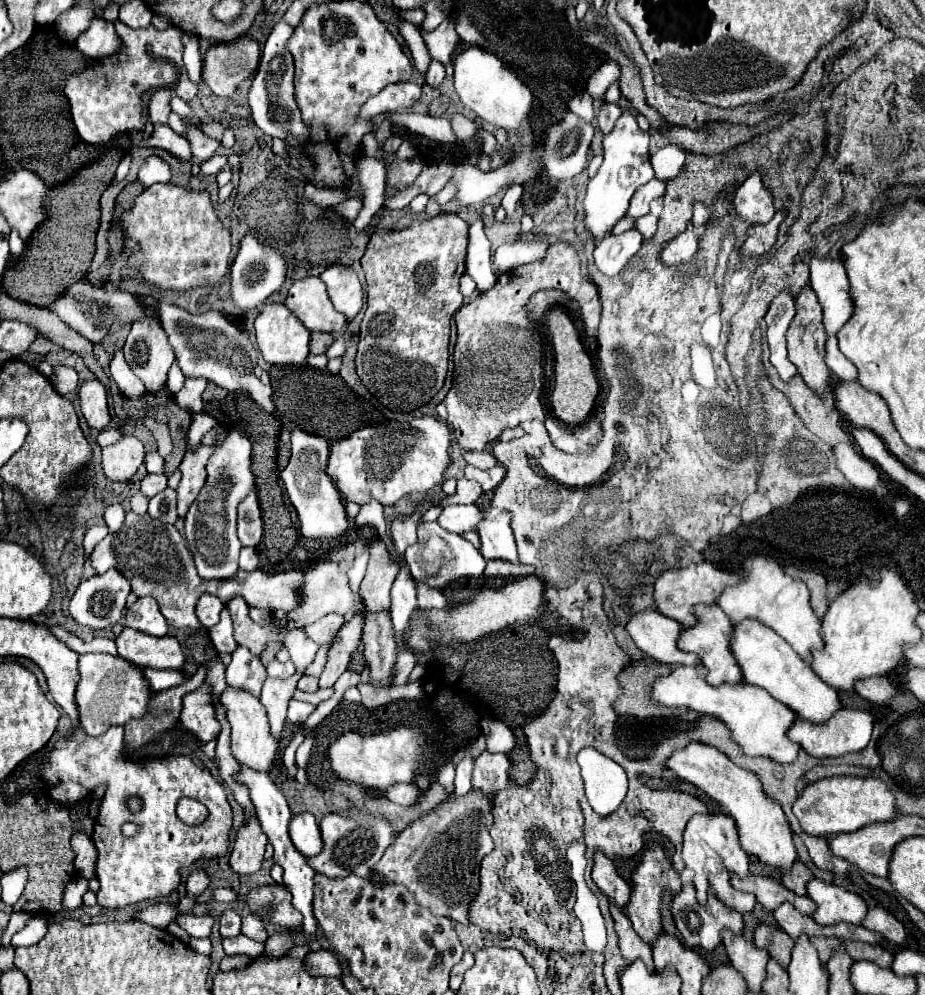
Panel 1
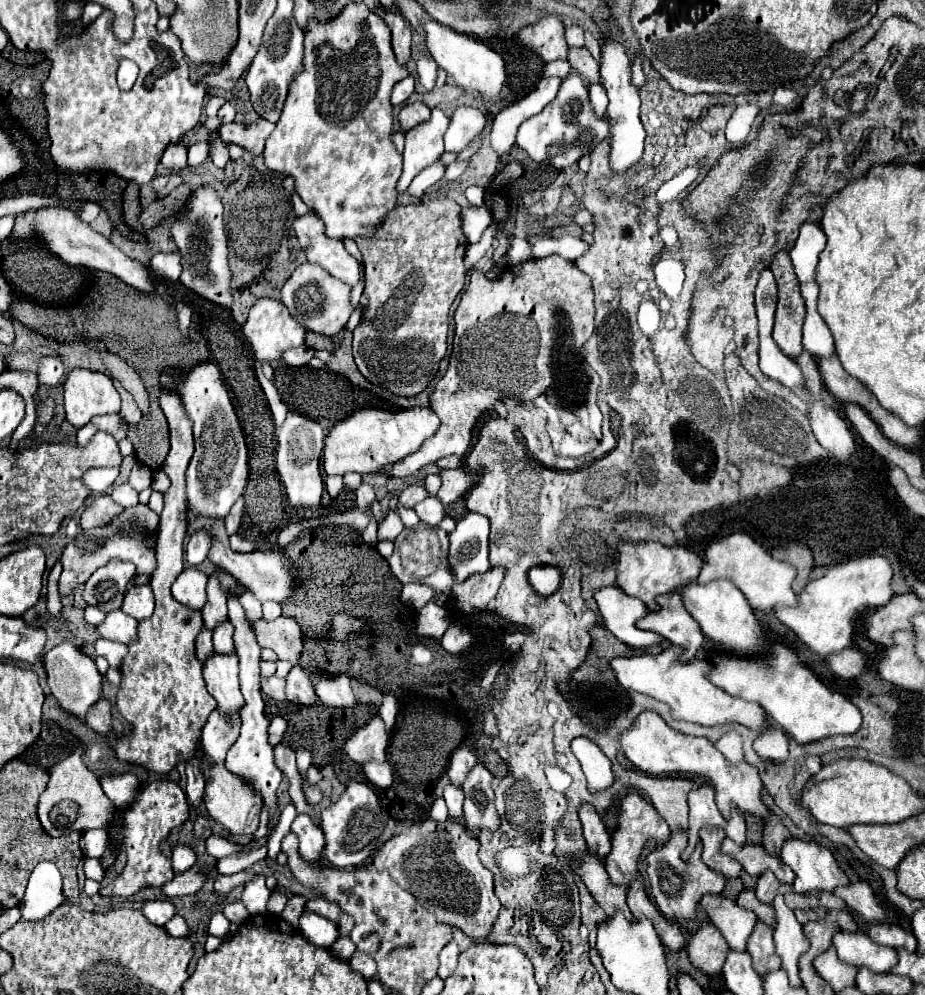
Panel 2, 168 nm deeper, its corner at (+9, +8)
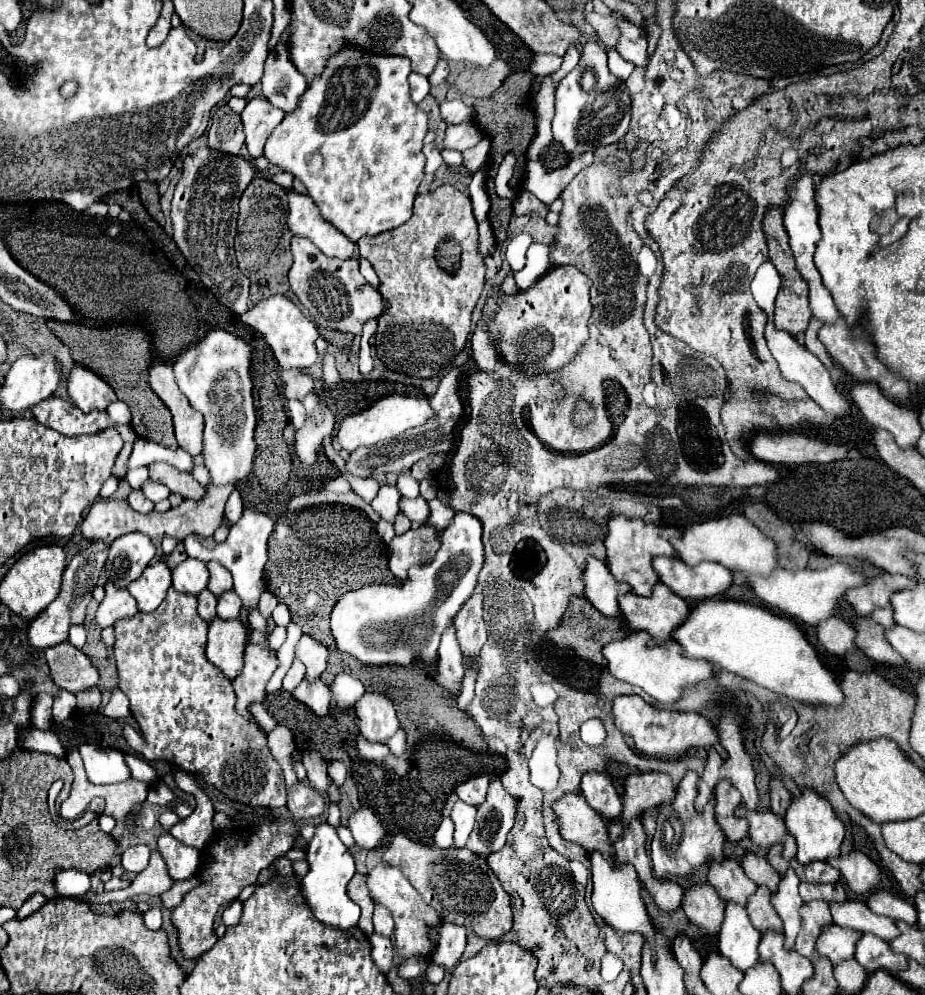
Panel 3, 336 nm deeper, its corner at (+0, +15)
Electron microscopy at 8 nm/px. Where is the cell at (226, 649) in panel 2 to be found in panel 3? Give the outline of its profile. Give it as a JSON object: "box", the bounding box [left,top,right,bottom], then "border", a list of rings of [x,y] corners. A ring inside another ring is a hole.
{"box":[216,589,242,619],"border":[[[228,589],[222,595],[218,595],[218,607],[216,607],[218,617],[222,617],[222,619],[238,619],[240,607],[242,607],[242,599],[234,593],[234,589]]]}

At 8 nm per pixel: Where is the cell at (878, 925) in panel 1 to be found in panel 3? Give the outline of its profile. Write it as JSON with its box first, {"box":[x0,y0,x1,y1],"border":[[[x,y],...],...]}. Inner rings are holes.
{"box":[828,851,878,895],"border":[[[850,851],[846,855],[828,857],[828,863],[834,865],[848,881],[848,887],[858,895],[868,895],[878,887],[878,867],[862,851]]]}

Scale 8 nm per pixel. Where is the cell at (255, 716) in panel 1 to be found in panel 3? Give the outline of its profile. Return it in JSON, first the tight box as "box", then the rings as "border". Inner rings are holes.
{"box":[206,617,244,679],"border":[[[214,617],[208,625],[208,645],[206,645],[206,657],[218,667],[222,669],[222,673],[228,679],[236,679],[244,667],[244,625],[236,619],[224,621],[220,617]]]}

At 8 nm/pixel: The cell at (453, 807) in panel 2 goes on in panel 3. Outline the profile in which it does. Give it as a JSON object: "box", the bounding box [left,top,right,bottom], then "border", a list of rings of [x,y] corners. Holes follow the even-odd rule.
{"box":[450,801,476,847],"border":[[[458,801],[450,813],[452,821],[454,821],[454,847],[464,847],[468,841],[468,835],[474,827],[474,819],[476,819],[476,809],[472,805],[466,805],[462,801]]]}

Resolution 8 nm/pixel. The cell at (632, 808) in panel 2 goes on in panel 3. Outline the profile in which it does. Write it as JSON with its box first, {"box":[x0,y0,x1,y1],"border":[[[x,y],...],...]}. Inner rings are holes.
{"box":[620,771,674,825],"border":[[[646,771],[630,775],[624,783],[624,791],[624,811],[620,815],[624,825],[628,825],[628,821],[632,821],[634,817],[642,815],[642,811],[646,811],[648,807],[660,807],[660,803],[664,801],[674,801],[674,787],[668,773]]]}

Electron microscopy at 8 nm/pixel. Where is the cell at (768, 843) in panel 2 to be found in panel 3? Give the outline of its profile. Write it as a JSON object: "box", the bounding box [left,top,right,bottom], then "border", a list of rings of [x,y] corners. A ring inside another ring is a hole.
{"box":[770,777,790,817],"border":[[[772,777],[772,781],[770,781],[770,801],[772,801],[772,811],[778,813],[780,817],[784,817],[784,813],[790,805],[790,793],[784,787],[780,777]]]}

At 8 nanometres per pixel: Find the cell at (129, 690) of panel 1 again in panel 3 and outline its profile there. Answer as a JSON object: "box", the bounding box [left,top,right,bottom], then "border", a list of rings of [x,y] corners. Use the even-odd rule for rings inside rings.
{"box":[44,643,100,693],"border":[[[62,643],[62,645],[46,649],[44,657],[50,667],[50,675],[54,683],[60,689],[66,689],[70,693],[90,689],[100,679],[94,663],[70,643]]]}

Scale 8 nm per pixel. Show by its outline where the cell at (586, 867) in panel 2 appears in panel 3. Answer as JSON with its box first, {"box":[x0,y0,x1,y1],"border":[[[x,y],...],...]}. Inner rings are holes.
{"box":[552,793,614,861],"border":[[[564,793],[554,805],[552,811],[556,815],[556,823],[560,827],[560,835],[590,853],[590,849],[598,849],[604,857],[614,861],[614,851],[606,833],[606,823],[592,809],[582,793]]]}

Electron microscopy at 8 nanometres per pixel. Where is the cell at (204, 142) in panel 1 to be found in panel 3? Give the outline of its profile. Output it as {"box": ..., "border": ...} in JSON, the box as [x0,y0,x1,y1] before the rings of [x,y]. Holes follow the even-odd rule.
{"box":[242,99,286,157],"border":[[[252,99],[248,101],[246,109],[242,111],[242,123],[246,133],[246,149],[252,157],[260,157],[266,139],[282,123],[286,113],[270,105],[266,99]]]}

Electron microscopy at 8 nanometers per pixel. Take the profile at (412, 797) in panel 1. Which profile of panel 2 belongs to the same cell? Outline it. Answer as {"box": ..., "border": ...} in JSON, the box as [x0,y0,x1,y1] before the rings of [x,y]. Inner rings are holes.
{"box":[363,762,393,790],"border":[[[387,762],[385,764],[365,764],[363,772],[369,778],[369,782],[381,790],[385,790],[393,784],[393,770]]]}

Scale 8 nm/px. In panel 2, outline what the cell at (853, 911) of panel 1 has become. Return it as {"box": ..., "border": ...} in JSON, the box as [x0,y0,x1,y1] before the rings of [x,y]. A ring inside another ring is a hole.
{"box":[781,838,849,894],"border":[[[791,838],[783,844],[781,860],[795,872],[795,894],[811,892],[835,892],[839,886],[847,886],[849,878],[837,866],[831,852],[815,842],[803,842]]]}

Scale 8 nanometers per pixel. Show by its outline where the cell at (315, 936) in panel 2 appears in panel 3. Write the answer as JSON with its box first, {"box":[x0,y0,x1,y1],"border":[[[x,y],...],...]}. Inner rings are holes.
{"box":[302,823,360,929],"border":[[[318,823],[316,833],[308,845],[308,863],[310,871],[302,879],[302,893],[306,903],[312,907],[318,921],[338,927],[338,929],[350,929],[360,919],[360,907],[346,895],[346,885],[356,873],[354,857],[350,849],[340,841],[336,829],[328,823]]]}

